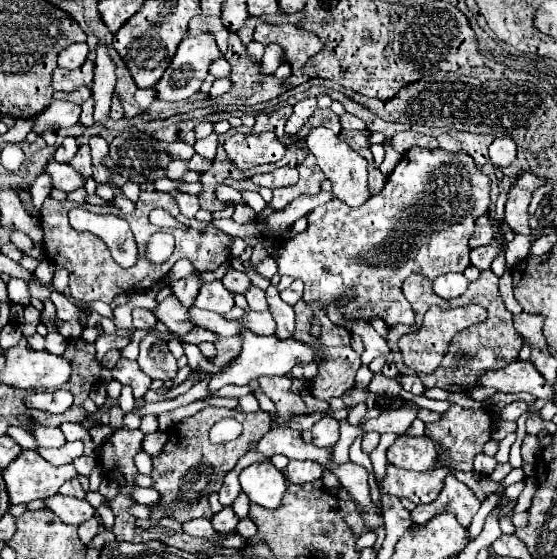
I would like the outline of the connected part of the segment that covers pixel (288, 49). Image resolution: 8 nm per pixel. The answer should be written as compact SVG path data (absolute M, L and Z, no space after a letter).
M259 23L253 33L253 41L261 43L263 47L277 43L283 49L283 59L291 67L291 71L301 69L315 53L323 49L319 39L313 39L307 31L297 29L293 25L269 25Z

